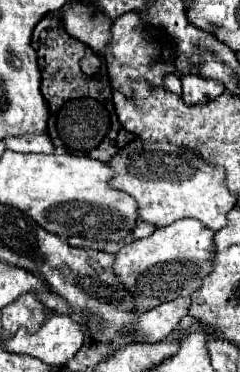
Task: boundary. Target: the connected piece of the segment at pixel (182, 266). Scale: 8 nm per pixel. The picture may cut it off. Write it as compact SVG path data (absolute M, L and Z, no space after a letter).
M177 220L165 228L157 228L149 238L125 244L111 266L113 274L121 280L131 296L135 296L135 310L147 312L161 302L169 302L179 296L189 296L199 288L203 274L211 272L213 230L207 230L195 220Z

